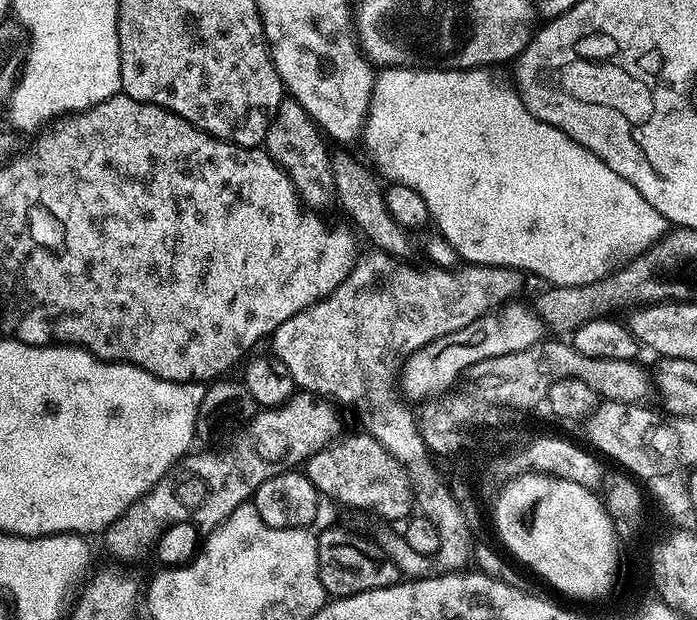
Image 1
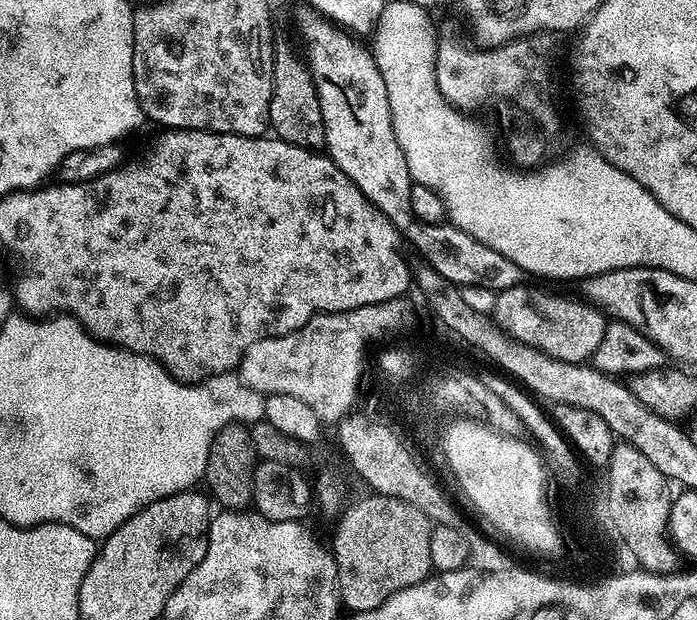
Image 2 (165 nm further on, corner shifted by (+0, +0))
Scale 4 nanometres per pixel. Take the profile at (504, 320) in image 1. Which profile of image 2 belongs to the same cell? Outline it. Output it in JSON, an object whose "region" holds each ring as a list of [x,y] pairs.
{"region":[[[522,283],[496,294],[490,315],[498,327],[510,338],[537,348],[555,360],[571,364],[591,361],[594,350],[598,350],[598,342],[602,342],[605,313],[583,299],[571,300],[568,296],[555,296],[552,292],[528,287],[527,283]]]}

